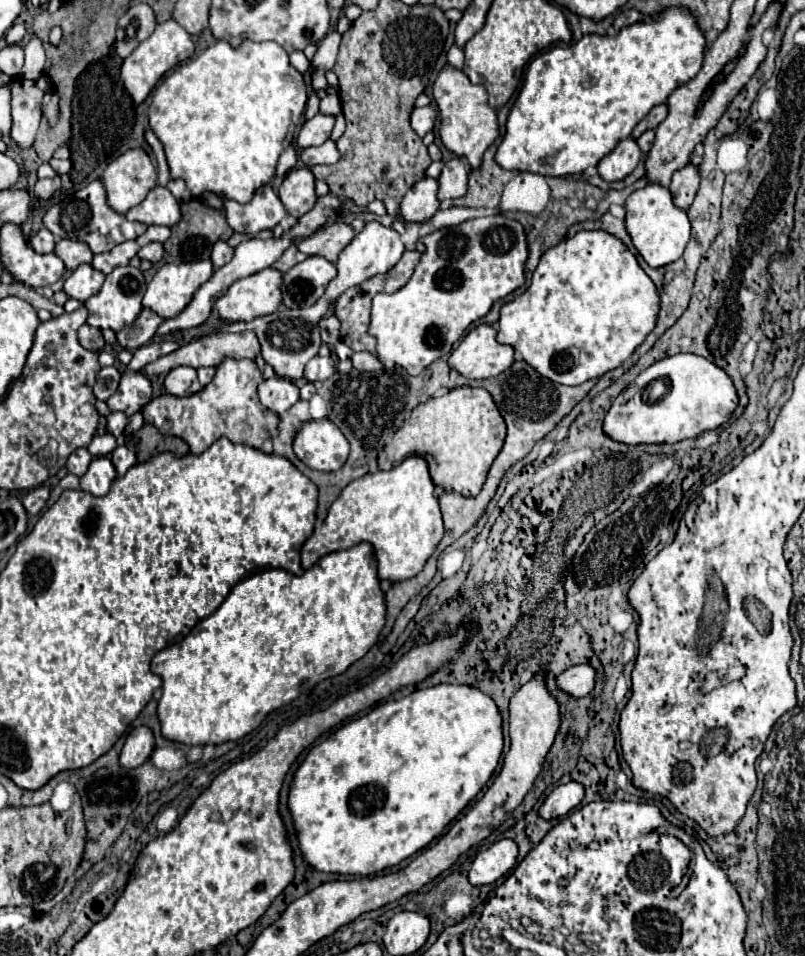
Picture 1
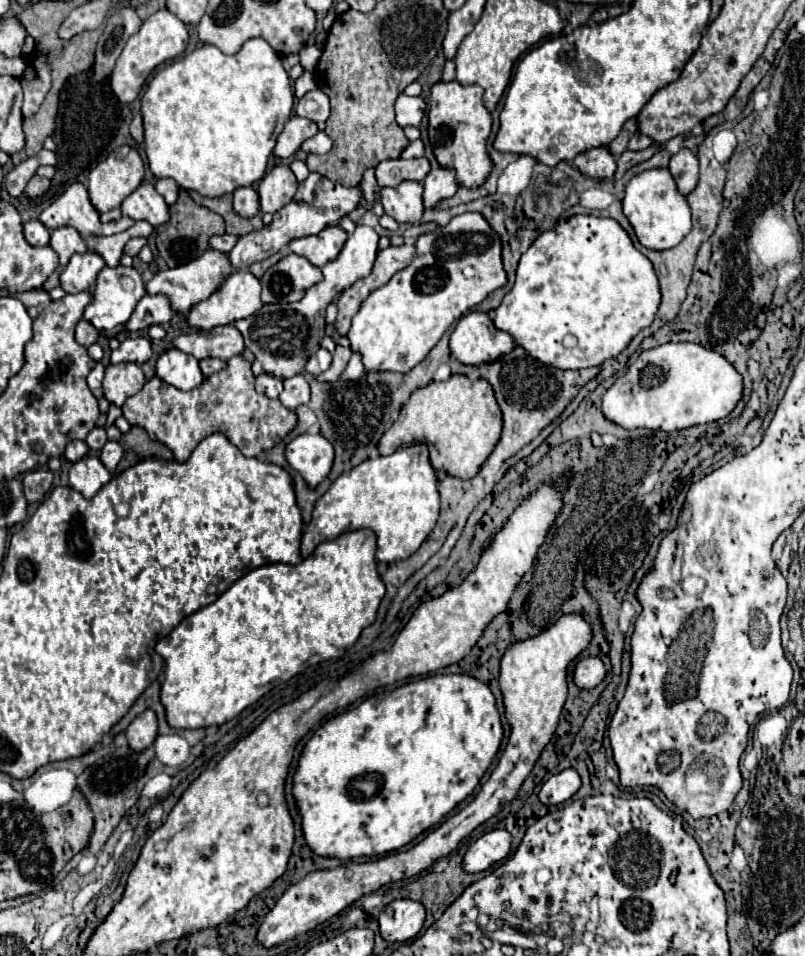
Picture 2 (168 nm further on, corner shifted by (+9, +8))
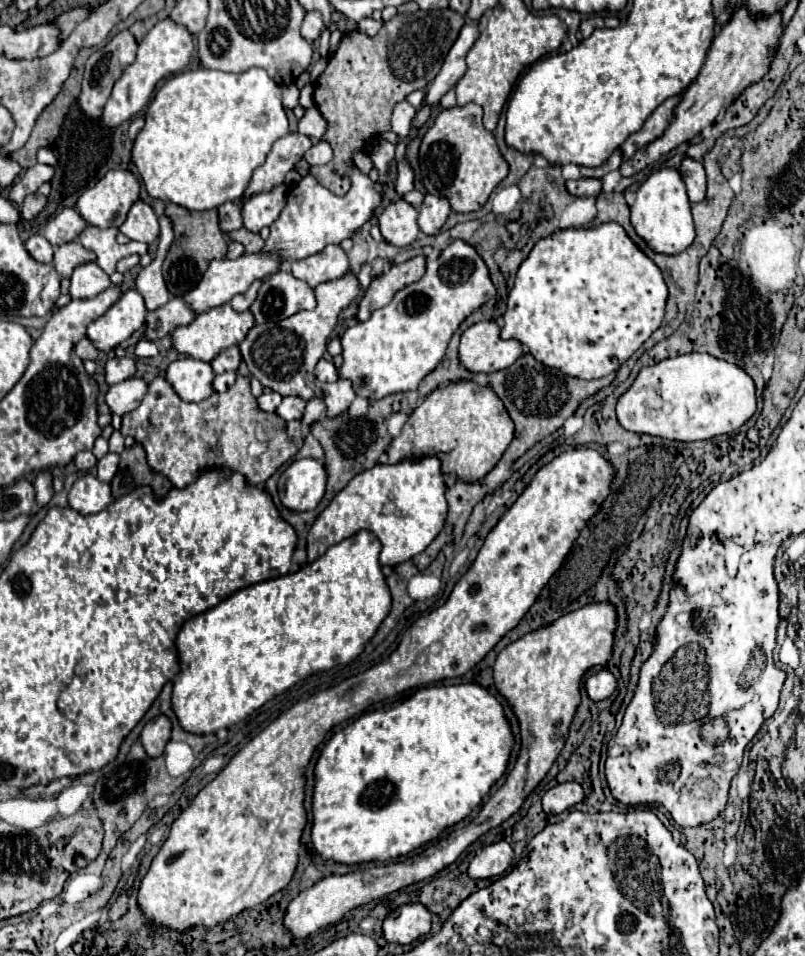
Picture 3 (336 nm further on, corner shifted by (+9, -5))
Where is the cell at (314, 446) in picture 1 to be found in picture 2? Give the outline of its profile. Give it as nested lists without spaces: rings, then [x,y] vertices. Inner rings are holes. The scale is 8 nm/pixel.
[[[303,433],[287,445],[285,457],[309,487],[317,487],[331,471],[333,445],[321,433]]]

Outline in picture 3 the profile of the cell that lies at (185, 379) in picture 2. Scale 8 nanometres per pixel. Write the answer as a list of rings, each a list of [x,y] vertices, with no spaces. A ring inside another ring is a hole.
[[[189,356],[171,362],[165,372],[165,380],[185,402],[201,402],[207,396],[211,396],[213,376],[215,374],[207,362]]]

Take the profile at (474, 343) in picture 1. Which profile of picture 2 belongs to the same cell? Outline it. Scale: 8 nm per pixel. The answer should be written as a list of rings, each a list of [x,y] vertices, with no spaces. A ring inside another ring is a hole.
[[[471,311],[459,319],[451,333],[451,355],[465,365],[493,363],[515,347],[515,339],[497,329],[487,313]]]

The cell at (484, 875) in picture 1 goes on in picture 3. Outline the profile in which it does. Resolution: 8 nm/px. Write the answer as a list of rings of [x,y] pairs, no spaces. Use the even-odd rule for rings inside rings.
[[[501,840],[485,846],[469,864],[469,876],[475,880],[485,880],[503,874],[513,860],[513,848]]]

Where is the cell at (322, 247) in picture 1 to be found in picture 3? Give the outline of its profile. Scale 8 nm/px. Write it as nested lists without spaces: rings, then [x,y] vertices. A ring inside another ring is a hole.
[[[337,244],[325,246],[325,250],[291,262],[291,274],[295,278],[305,280],[311,288],[321,282],[329,282],[341,278],[349,270],[349,258],[345,250]]]

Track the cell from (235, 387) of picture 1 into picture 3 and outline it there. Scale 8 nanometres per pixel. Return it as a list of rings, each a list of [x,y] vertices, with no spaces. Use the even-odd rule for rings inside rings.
[[[157,376],[149,384],[149,392],[135,408],[133,412],[123,416],[123,426],[121,426],[123,436],[133,436],[139,444],[143,444],[147,452],[147,462],[155,472],[163,472],[175,488],[185,488],[191,484],[201,468],[213,468],[213,466],[229,466],[231,470],[237,470],[249,478],[255,486],[263,486],[265,480],[289,458],[297,454],[297,450],[303,446],[303,434],[301,434],[301,422],[285,422],[276,413],[263,412],[257,406],[255,396],[249,390],[249,378],[247,376],[237,376],[235,384],[227,392],[213,392],[209,398],[189,404],[183,402],[169,382],[165,382],[163,376]]]

